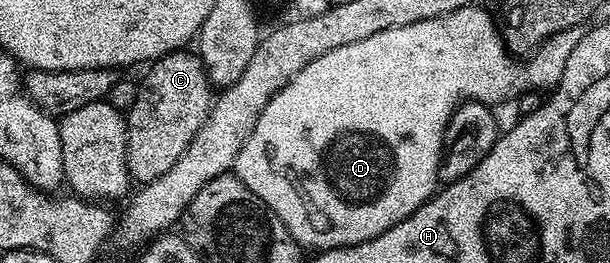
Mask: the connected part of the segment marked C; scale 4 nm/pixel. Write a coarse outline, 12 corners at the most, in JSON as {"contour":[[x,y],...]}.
{"contour":[[200,55],[154,60],[125,126],[138,185],[159,179],[215,99]]}

